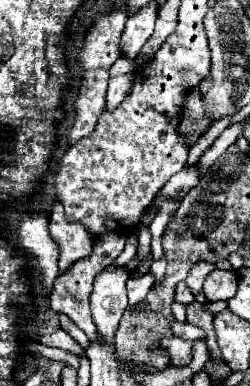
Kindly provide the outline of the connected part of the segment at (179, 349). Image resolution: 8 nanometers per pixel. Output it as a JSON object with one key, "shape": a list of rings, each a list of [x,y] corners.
{"shape":[[[171,337],[171,339],[163,341],[163,347],[171,355],[171,365],[175,365],[175,367],[183,367],[191,361],[191,345],[193,345],[193,341],[183,341],[179,337]]]}

